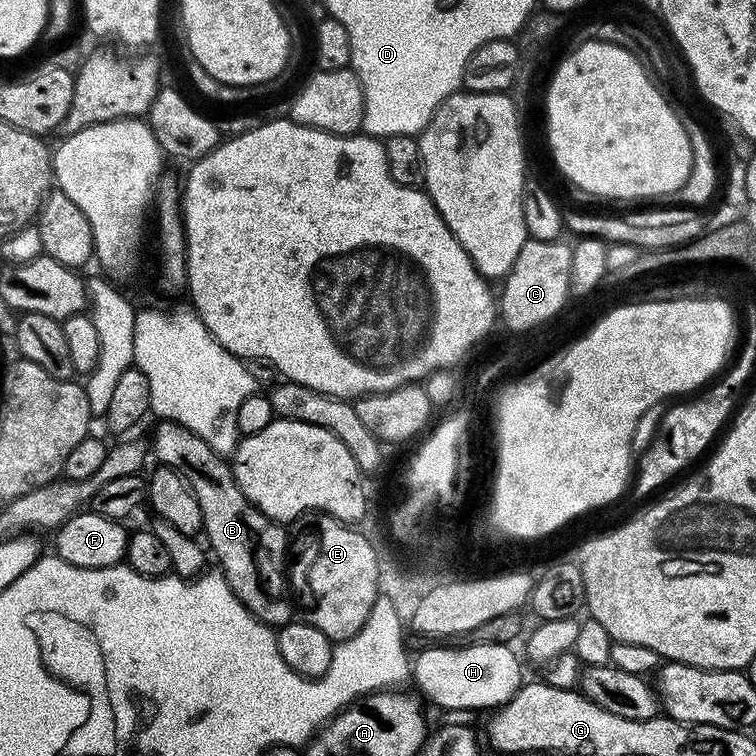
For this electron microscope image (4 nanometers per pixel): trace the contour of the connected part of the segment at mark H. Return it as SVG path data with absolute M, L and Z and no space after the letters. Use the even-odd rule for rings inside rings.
M474 644L464 648L429 646L425 652L415 653L410 664L410 676L420 687L421 697L429 696L437 709L473 708L495 710L505 704L520 688L520 660L506 644Z

